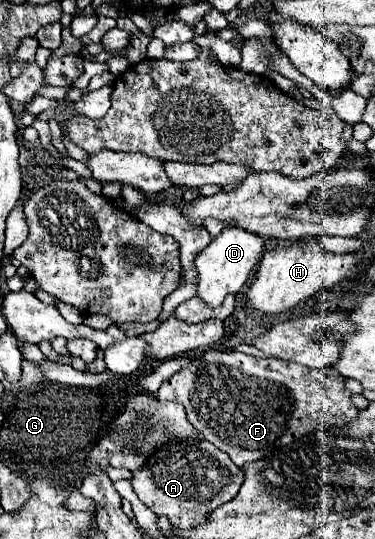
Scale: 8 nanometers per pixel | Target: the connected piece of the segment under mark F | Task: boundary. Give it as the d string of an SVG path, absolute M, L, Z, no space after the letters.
M206 351L186 369L166 379L156 397L162 403L176 401L184 405L186 417L198 435L214 443L220 451L228 453L238 467L244 467L244 463L266 457L276 447L288 445L312 431L330 431L334 427L346 427L352 423L358 417L358 409L354 407L350 395L352 393L346 387L344 377L332 367L310 369L300 367L300 363L284 363L280 359L258 359L232 351Z

